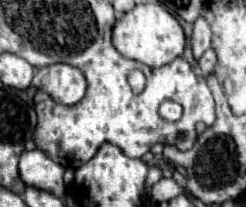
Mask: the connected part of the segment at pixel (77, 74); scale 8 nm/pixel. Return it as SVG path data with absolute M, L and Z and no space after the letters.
M65 63L39 69L33 77L33 85L51 95L51 99L61 105L75 105L83 99L87 89L85 75L77 67Z

